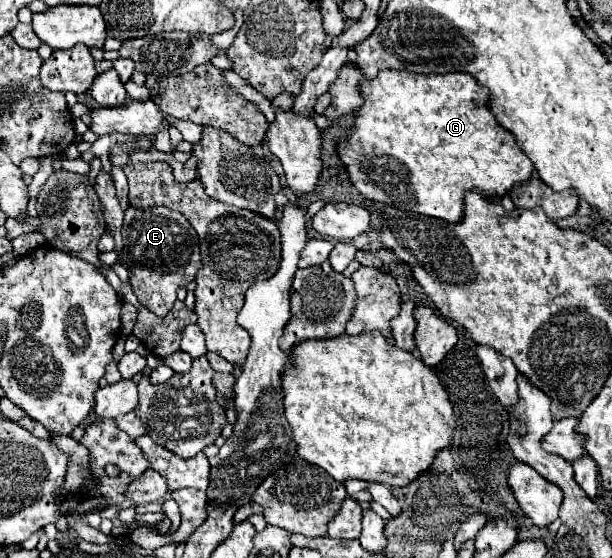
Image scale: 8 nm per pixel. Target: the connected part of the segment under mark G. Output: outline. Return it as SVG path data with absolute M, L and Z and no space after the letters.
M382 70L378 72L376 78L372 80L362 80L360 82L360 96L362 96L362 106L358 108L358 112L354 114L354 126L348 130L346 138L340 140L338 144L338 158L346 168L348 180L354 184L354 188L368 200L374 202L382 202L388 206L400 206L402 210L410 210L416 214L424 214L424 216L432 216L432 218L444 218L446 222L458 222L462 218L462 200L464 200L464 190L480 190L484 192L484 196L490 198L502 198L504 194L508 194L508 190L516 184L520 184L520 180L528 180L532 176L532 162L530 158L522 152L522 148L516 144L512 132L508 132L506 128L502 128L496 120L494 114L488 112L488 108L482 104L486 102L486 90L482 90L482 86L464 72L448 72L448 74L414 74L414 72L406 72L406 70Z

